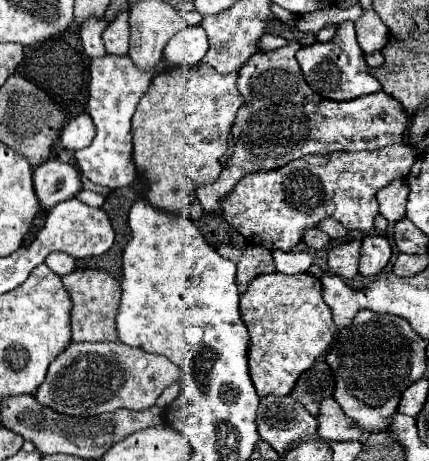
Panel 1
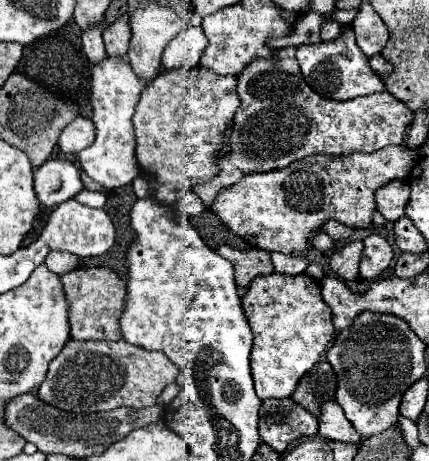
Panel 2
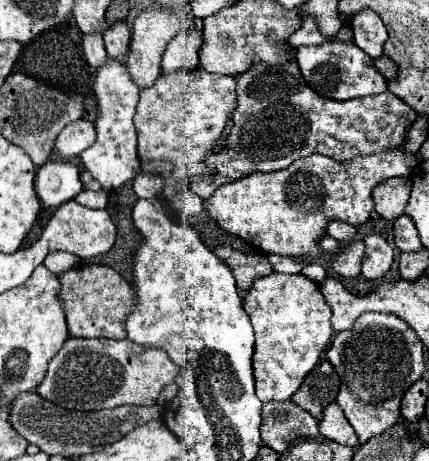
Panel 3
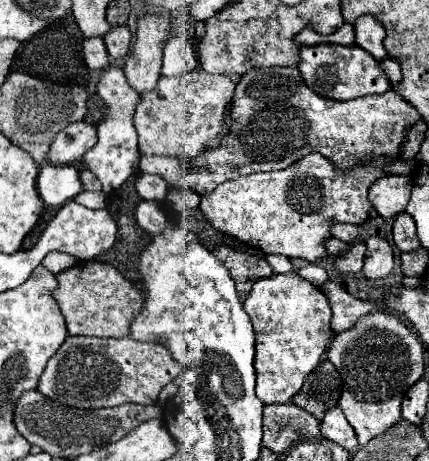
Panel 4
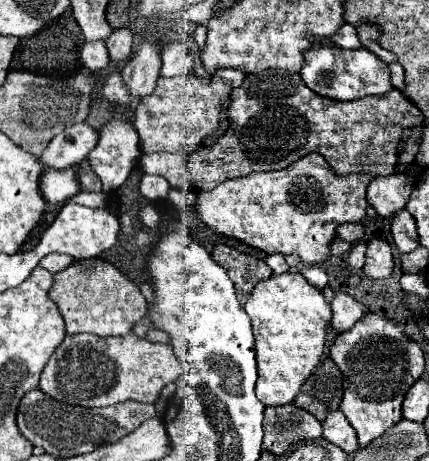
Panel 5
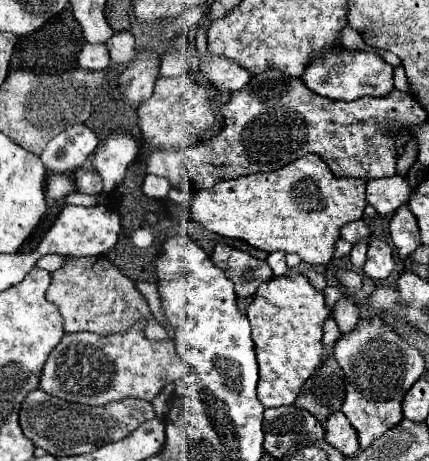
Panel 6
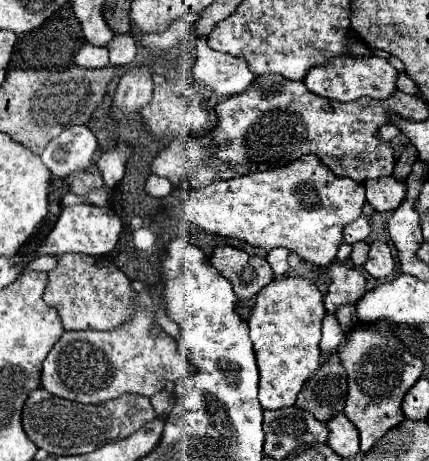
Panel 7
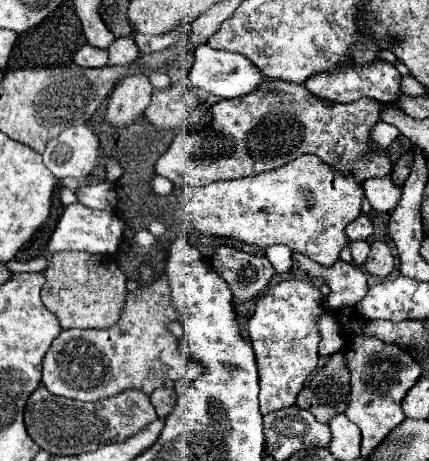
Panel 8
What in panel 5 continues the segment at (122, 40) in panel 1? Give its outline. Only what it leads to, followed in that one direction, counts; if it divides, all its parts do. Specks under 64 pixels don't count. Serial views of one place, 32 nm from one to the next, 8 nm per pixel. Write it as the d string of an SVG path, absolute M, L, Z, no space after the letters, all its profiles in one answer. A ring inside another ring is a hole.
M118 28L104 42L108 46L108 52L110 52L110 60L112 62L126 62L128 56L132 54L134 36L132 36L132 32L128 28Z

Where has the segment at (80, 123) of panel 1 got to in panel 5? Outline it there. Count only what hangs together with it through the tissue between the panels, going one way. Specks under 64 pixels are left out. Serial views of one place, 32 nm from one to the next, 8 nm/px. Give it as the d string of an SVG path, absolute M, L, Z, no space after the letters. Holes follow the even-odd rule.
M82 122L82 124L66 126L48 144L42 156L42 162L44 166L56 168L56 170L78 166L88 156L88 152L96 146L96 142L98 142L98 132L88 124Z

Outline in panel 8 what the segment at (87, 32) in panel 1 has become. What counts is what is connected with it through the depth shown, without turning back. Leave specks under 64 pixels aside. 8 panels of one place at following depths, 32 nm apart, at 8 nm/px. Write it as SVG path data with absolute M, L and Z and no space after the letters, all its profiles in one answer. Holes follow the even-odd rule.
M86 44L76 52L74 62L78 66L84 66L84 68L102 68L108 64L108 52L102 48L94 48L94 46Z

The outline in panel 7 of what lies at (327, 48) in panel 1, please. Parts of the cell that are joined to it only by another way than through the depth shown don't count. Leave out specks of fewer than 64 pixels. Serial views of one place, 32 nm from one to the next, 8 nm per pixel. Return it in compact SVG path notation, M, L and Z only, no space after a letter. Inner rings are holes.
M376 54L374 56L336 56L326 66L310 68L308 74L304 76L304 84L306 82L308 82L306 88L310 92L328 100L350 102L362 96L372 96L382 100L396 90L396 68Z

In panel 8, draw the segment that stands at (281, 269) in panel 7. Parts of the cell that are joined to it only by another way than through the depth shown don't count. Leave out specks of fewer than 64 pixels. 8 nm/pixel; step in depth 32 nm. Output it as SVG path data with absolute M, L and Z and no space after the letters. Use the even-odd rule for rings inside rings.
M282 244L272 246L272 248L266 248L266 258L274 266L276 274L286 274L290 270L290 266L292 266L290 256L292 256L292 250L286 248L286 246L282 246Z

